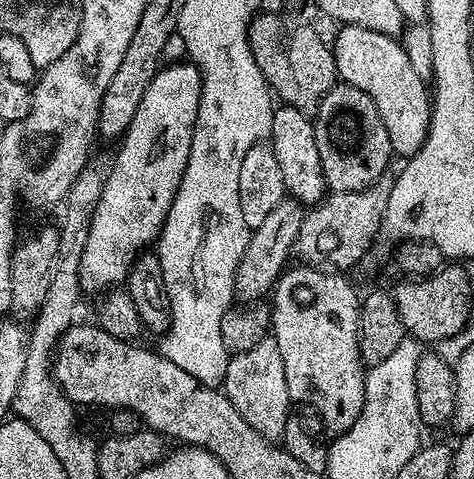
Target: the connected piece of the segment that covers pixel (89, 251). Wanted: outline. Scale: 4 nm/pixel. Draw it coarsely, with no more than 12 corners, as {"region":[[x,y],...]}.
{"region":[[159,68],[91,215],[79,283],[121,286],[190,158],[202,72]]}

